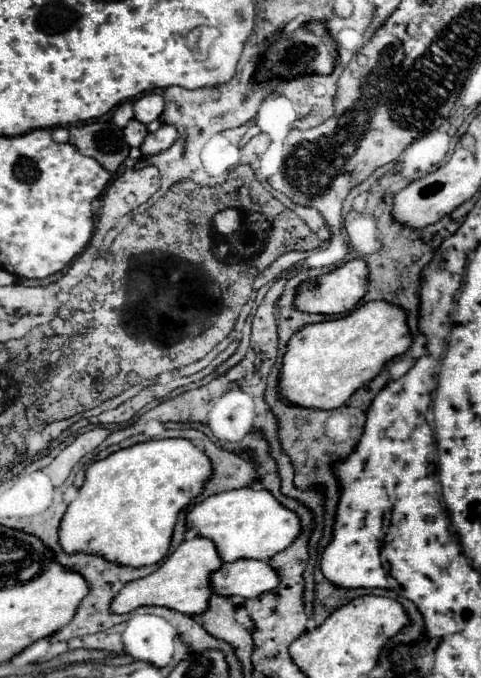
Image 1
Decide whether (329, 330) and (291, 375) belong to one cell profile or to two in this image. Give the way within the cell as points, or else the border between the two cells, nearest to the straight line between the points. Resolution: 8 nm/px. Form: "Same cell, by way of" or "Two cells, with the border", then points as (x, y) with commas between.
Same cell, by way of (317, 357)

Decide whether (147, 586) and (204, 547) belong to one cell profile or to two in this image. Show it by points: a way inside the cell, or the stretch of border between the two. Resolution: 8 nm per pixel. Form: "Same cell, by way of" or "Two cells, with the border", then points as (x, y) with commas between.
Same cell, by way of (184, 585)

